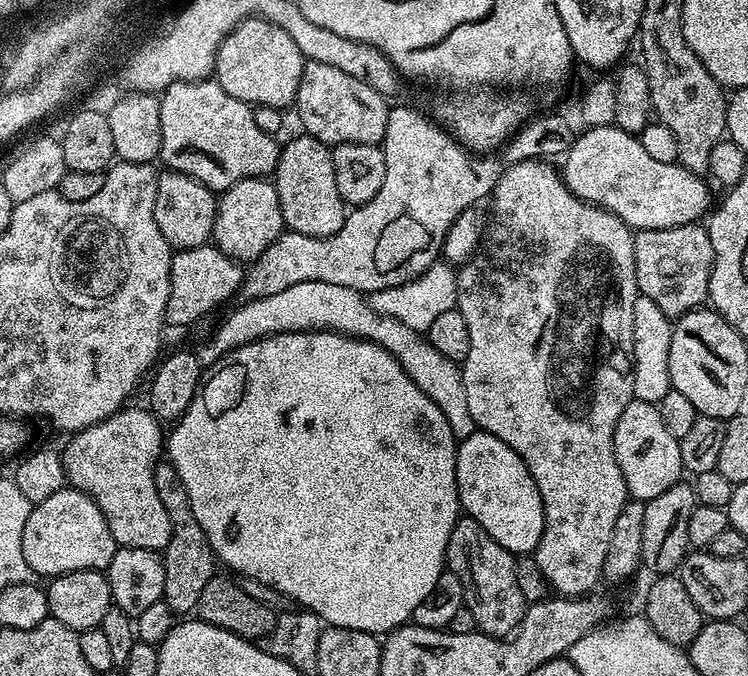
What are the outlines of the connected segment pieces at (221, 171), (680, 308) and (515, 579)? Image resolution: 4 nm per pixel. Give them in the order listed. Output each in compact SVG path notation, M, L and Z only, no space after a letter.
M214 78L203 80L179 80L164 89L160 96L160 117L162 118L162 150L158 157L165 169L181 172L205 184L217 194L246 178L268 178L276 171L281 145L271 132L258 130L254 122L253 105L238 98L230 98L226 90Z
M695 223L637 231L634 236L634 266L635 287L639 295L650 298L650 302L657 304L670 318L693 312L708 300L712 247L707 227Z
M461 518L457 520L454 530L450 530L446 568L447 571L458 574L464 591L464 603L473 612L474 622L479 631L489 634L511 634L516 631L516 627L522 622L526 607L520 585L517 557L502 546L498 546L498 542L494 542L494 538L490 538L486 530L478 526L478 522Z

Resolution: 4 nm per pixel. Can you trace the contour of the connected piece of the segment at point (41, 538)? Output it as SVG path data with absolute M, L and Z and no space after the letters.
M65 486L46 502L34 504L26 530L22 530L22 555L37 577L51 578L78 570L106 570L118 545L95 500L77 488Z

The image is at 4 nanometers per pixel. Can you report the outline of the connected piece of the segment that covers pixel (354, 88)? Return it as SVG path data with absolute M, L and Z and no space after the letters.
M313 60L305 61L294 110L297 110L307 135L329 146L350 142L362 142L363 145L383 143L389 107L387 99L371 89L366 82L334 66Z

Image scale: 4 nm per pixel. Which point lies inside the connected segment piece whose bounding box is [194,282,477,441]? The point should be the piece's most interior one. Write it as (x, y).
(307, 306)

